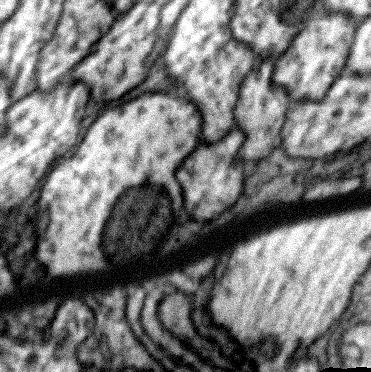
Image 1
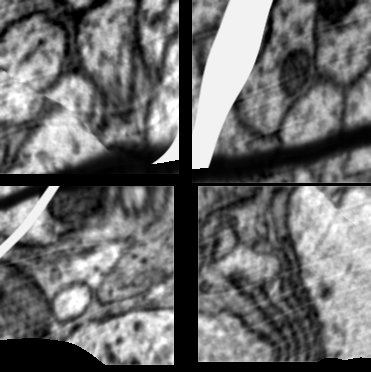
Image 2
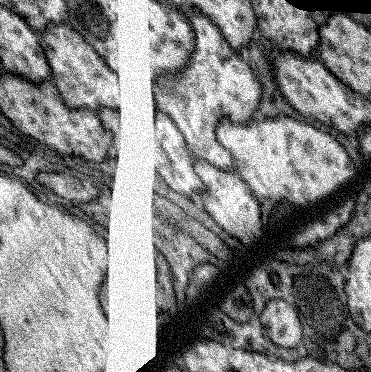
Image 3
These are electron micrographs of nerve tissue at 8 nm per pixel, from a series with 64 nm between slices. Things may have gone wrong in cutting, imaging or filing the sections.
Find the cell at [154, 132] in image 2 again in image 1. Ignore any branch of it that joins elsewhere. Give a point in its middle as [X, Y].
[201, 56]

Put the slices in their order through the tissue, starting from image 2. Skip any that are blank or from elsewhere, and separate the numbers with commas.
2, 3, 1

